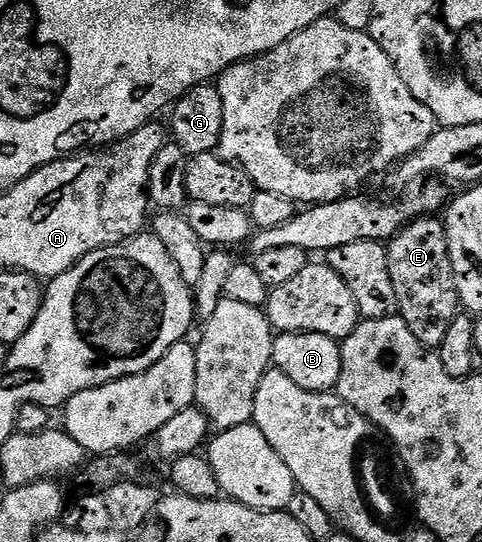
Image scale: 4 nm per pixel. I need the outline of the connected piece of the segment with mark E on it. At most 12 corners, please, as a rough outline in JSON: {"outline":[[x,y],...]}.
{"outline":[[446,229],[387,240],[400,318],[438,349],[461,314]]}

